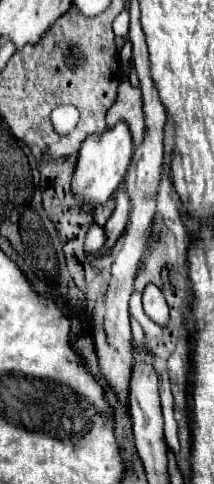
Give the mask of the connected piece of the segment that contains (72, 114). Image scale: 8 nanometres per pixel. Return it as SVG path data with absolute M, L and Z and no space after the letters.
M60 105L52 111L52 123L58 133L70 133L78 123L78 111L72 105Z

